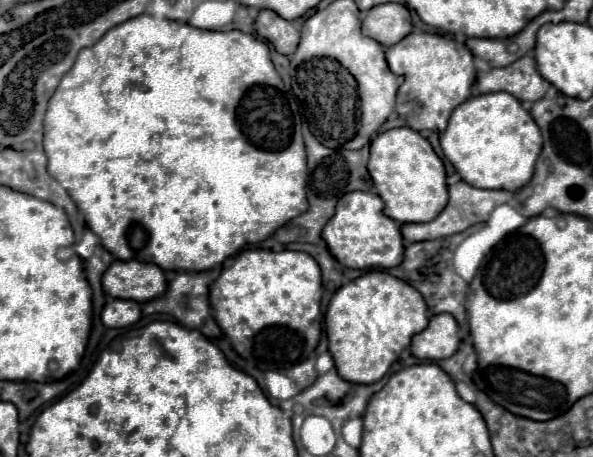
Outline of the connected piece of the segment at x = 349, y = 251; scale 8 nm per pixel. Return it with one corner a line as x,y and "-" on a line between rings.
352,191
346,193
338,205
334,217
322,229
322,239
326,241
330,253
350,269
390,269
400,265
404,255
404,239
400,235
400,225
382,213
384,201
372,191

